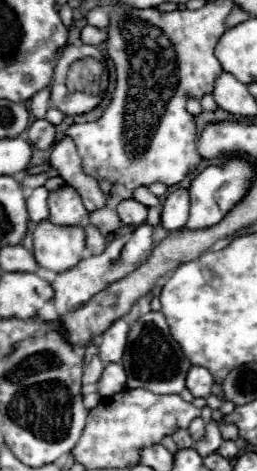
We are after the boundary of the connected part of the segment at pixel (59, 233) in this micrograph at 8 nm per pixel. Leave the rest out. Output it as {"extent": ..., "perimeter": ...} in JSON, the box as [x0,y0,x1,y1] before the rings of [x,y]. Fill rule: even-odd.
{"extent":[34,219,84,273],"perimeter":[[[44,219],[34,231],[34,257],[40,267],[62,273],[82,259],[84,229],[76,225],[54,225]]]}

